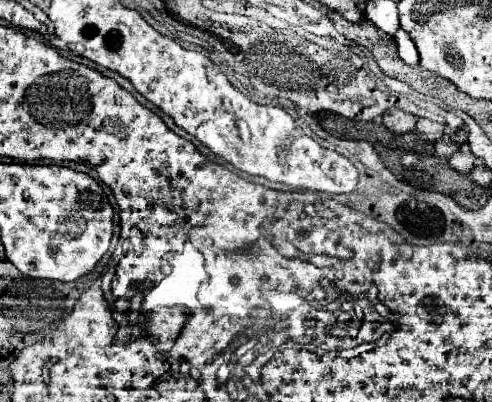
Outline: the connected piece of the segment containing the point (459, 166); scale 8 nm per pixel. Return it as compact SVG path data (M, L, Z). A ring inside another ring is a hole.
M456 152L450 158L450 166L460 174L470 174L470 170L474 168L474 162L476 162L476 156L472 152Z

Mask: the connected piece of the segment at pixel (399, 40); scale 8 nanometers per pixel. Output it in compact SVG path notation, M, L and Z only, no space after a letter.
M398 30L396 36L396 46L398 46L398 54L406 64L418 64L418 52L414 48L414 42L410 40L410 36L406 36L404 30Z

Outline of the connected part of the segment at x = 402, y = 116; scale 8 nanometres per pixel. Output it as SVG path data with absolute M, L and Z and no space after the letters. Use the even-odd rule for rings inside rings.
M398 108L394 110L388 110L386 116L384 116L384 126L394 132L394 134L406 134L406 132L412 132L414 130L414 124L416 124L416 116L412 114L406 114Z

